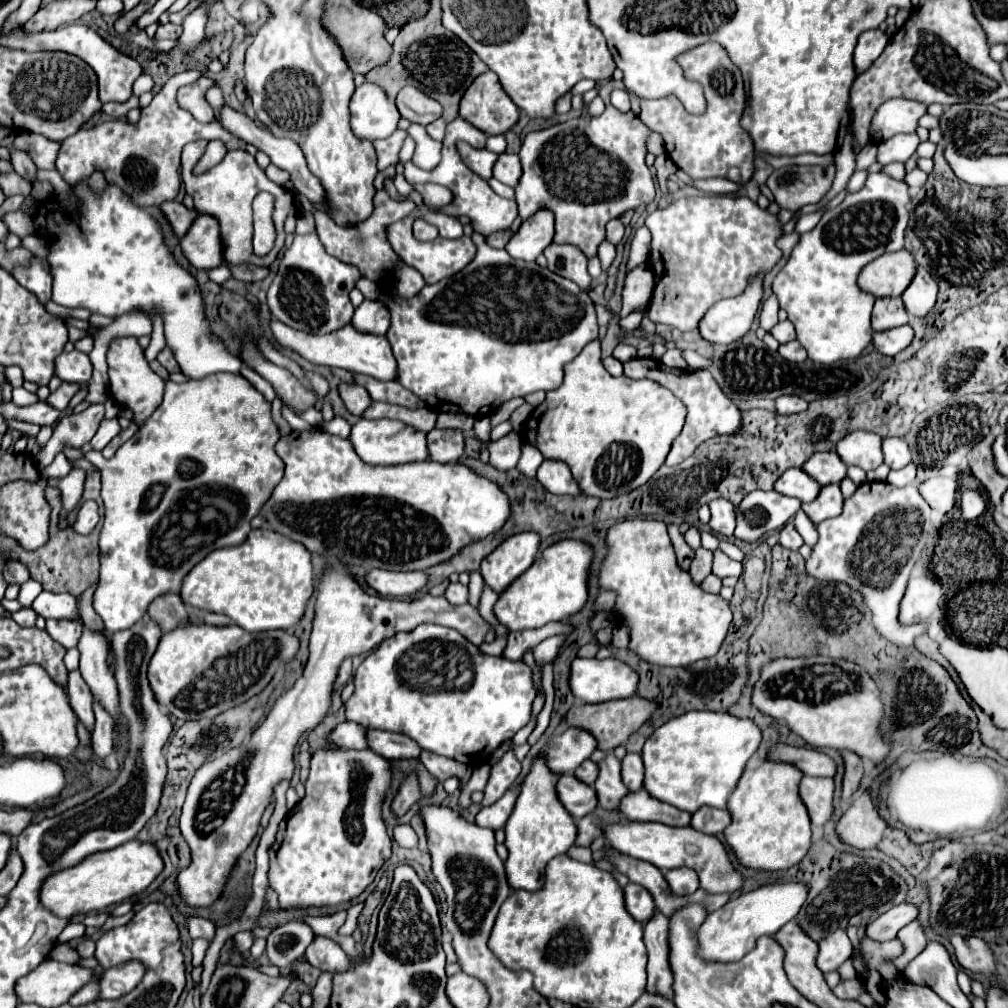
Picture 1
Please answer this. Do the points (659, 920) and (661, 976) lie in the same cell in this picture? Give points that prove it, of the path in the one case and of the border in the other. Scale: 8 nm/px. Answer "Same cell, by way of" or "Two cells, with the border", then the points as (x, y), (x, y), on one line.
Same cell, by way of (652, 940)

